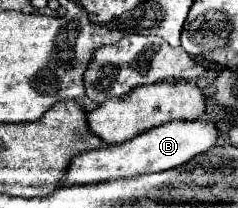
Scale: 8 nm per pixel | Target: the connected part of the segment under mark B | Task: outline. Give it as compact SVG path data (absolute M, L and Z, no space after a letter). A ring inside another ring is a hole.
M174 119L170 123L152 127L142 135L122 143L122 145L106 145L102 149L80 153L72 159L72 165L66 171L66 185L90 185L100 181L110 181L118 177L138 177L156 171L168 171L184 165L192 157L208 151L218 139L218 125L208 119Z

